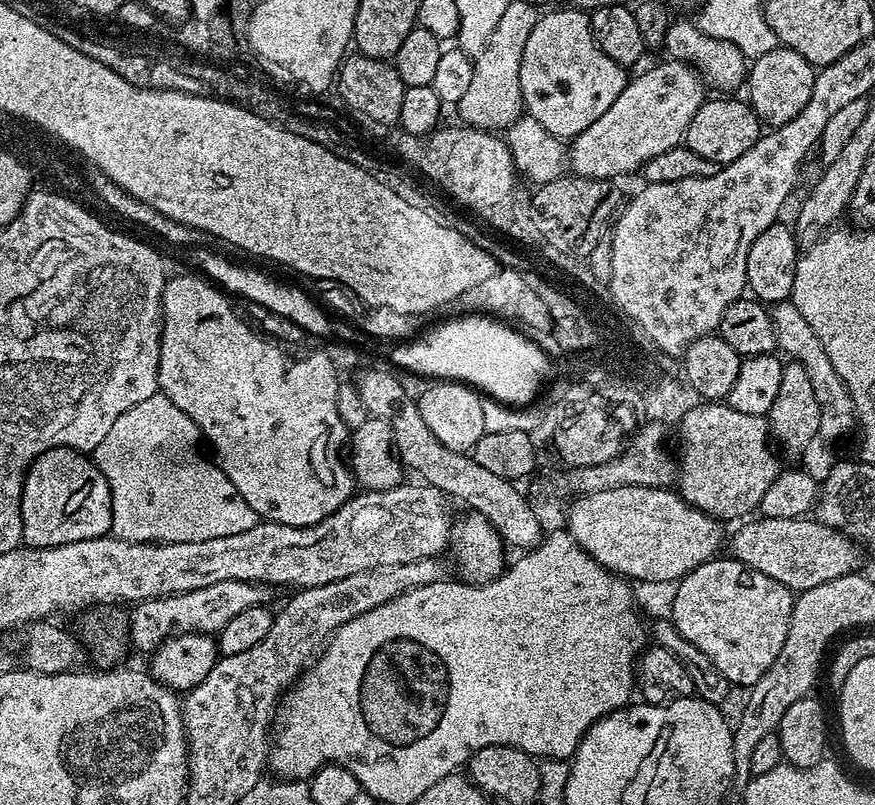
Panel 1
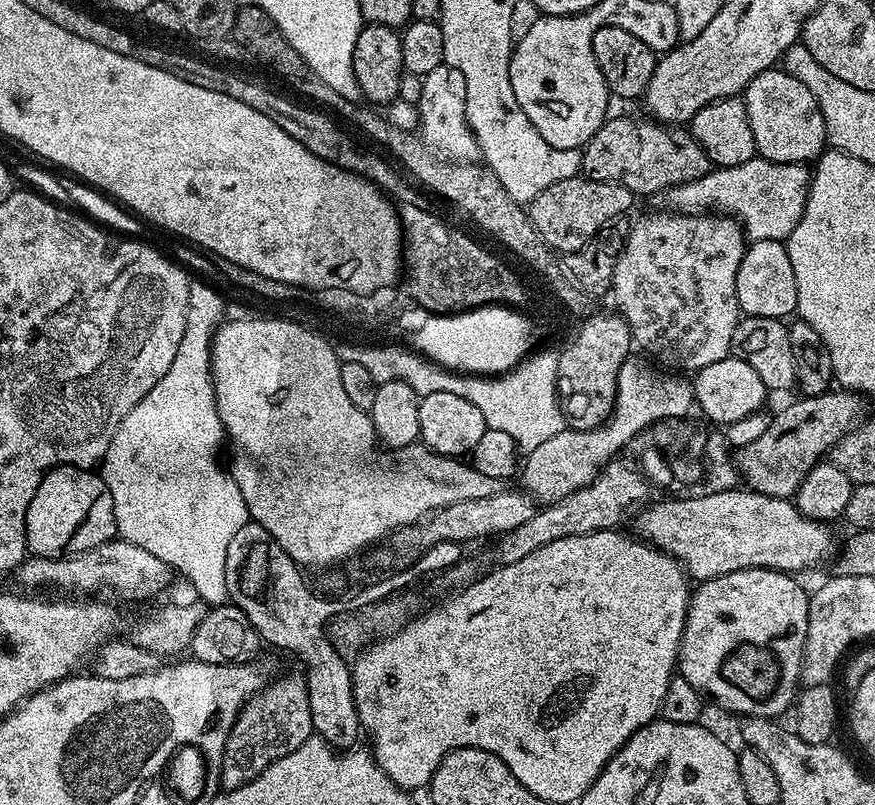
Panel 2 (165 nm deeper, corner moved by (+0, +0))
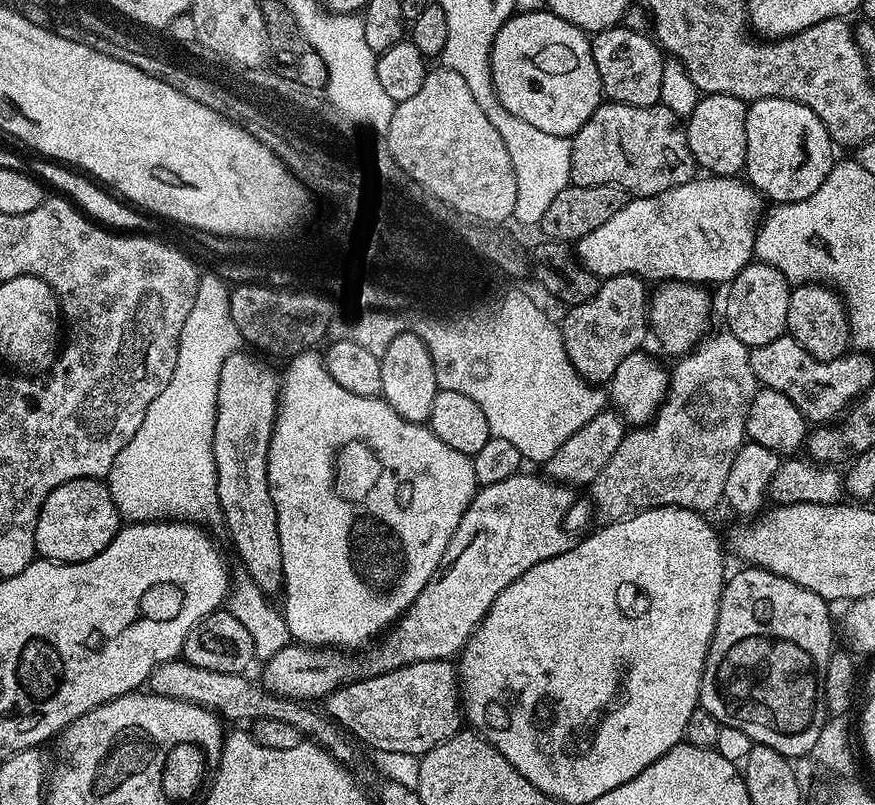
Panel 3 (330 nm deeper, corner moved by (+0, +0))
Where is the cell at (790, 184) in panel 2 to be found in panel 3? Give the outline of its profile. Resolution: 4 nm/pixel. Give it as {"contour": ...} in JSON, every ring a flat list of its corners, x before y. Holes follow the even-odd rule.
{"contour":[[704,174,697,179,686,182,682,186,674,186,670,190,662,190,653,196,637,196,629,199,628,204,622,206,622,210,618,210,618,214,614,214,614,218,602,222,602,226,598,226,598,230,590,230,590,234,586,234,580,240,575,241,575,259,586,271,592,272,593,275,599,278,617,276,618,274,630,274,631,276,640,277,645,282,656,280,655,282,689,282,701,286,713,286,712,284,721,284,721,286,724,286,734,279,747,264,753,263,756,250,756,229,760,227,762,213,765,211,765,208,766,204,760,193,743,179,736,176]]}

